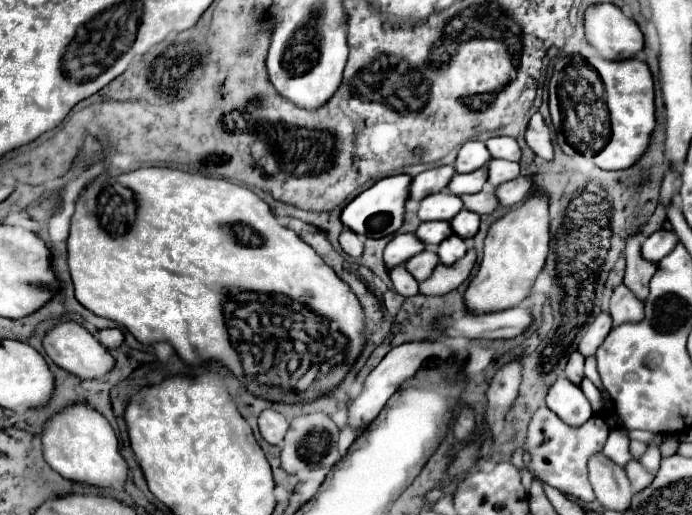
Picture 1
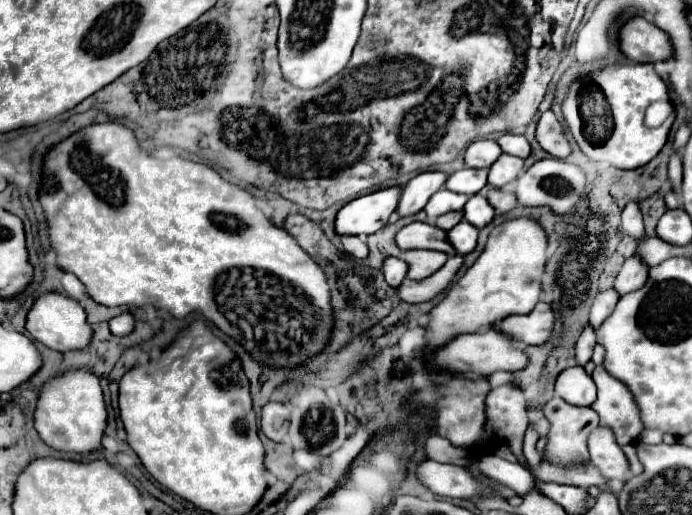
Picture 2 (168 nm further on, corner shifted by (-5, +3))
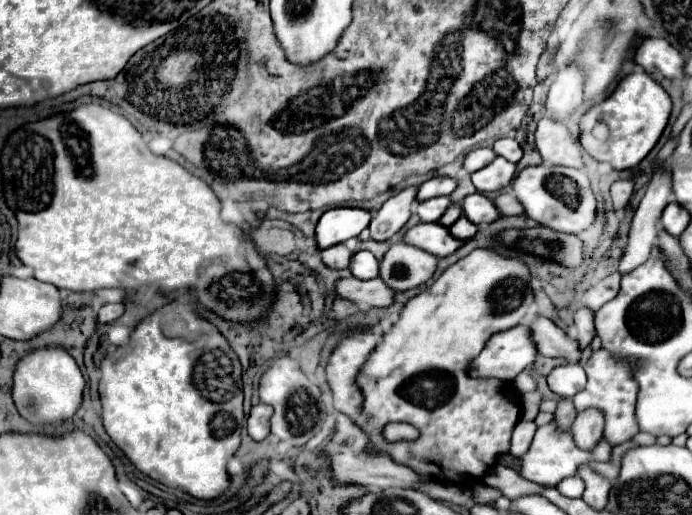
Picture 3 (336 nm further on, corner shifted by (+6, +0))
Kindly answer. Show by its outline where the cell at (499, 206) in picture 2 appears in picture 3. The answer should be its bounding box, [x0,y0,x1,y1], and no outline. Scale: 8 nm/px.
[494,193,524,215]

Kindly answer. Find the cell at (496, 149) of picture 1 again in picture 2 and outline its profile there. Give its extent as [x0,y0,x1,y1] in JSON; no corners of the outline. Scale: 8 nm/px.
[497,134,529,158]

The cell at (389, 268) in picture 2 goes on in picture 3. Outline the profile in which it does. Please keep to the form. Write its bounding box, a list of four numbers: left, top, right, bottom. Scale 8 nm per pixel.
[350,251,378,279]

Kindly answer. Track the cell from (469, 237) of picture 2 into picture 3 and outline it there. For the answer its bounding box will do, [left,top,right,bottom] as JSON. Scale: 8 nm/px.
[450,215,478,239]

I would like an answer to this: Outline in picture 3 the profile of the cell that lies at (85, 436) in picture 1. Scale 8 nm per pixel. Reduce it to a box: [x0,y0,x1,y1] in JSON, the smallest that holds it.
[12,345,84,429]

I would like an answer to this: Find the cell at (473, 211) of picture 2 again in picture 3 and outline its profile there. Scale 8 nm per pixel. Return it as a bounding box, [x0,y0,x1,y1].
[462,193,500,225]

